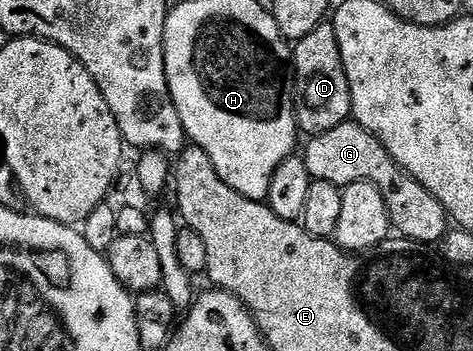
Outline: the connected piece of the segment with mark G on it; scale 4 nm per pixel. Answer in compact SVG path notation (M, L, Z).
M350 119L335 127L331 131L323 131L310 136L303 150L303 156L307 163L307 171L314 181L331 183L342 187L352 181L370 181L377 185L379 191L385 196L389 211L389 223L394 230L397 229L406 241L418 241L420 245L436 246L441 238L449 232L451 222L449 214L435 199L435 195L423 187L423 183L415 180L406 169L383 147L383 143L375 135L368 133L362 125Z

